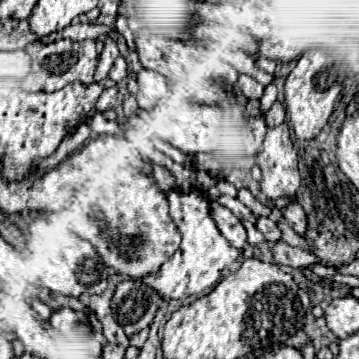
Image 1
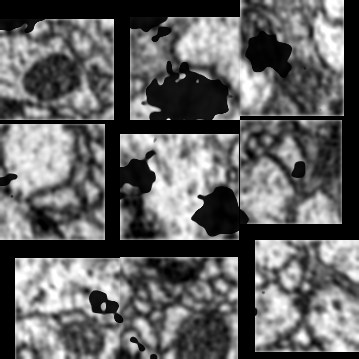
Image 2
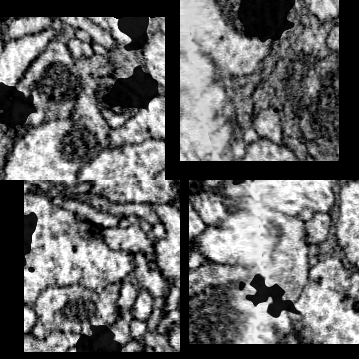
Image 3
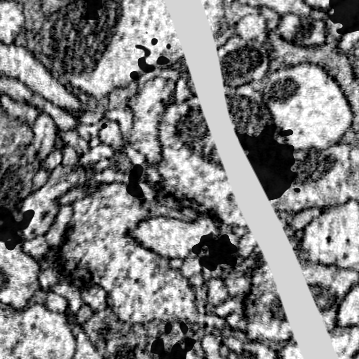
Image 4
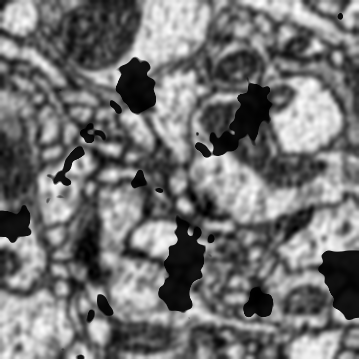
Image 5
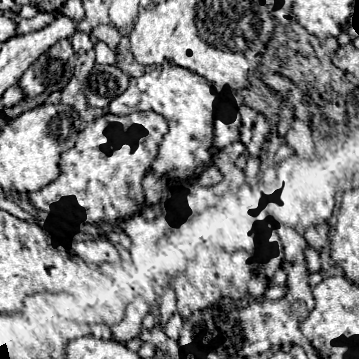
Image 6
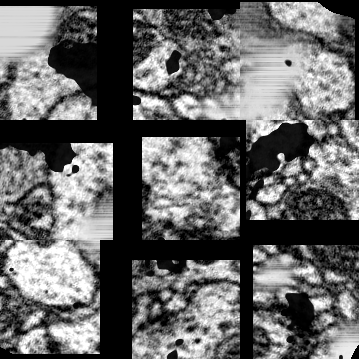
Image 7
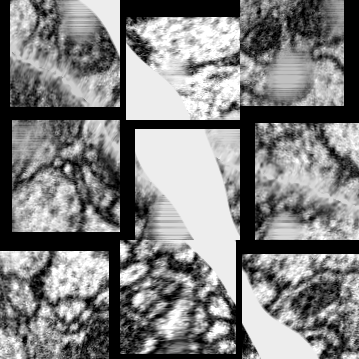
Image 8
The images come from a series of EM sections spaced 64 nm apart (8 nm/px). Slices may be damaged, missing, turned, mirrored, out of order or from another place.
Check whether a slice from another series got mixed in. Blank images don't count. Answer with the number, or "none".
none

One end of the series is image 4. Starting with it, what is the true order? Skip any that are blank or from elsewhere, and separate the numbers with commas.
4, 5, 1, 6, 3, 8, 7, 2

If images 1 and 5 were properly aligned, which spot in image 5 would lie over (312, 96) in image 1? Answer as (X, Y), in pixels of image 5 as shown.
(15, 249)

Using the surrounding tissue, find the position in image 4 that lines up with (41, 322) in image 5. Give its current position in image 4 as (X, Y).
(38, 340)

